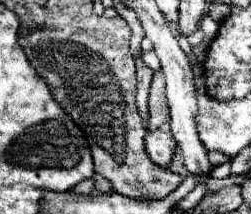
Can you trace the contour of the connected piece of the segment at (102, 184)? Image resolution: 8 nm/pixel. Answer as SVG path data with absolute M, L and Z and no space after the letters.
M96 173L96 175L94 175L94 181L96 181L96 185L94 185L92 193L90 193L92 197L94 197L94 195L102 195L102 193L112 193L112 191L114 191L114 187L112 187L112 185L108 183L108 179L104 179L102 175Z

